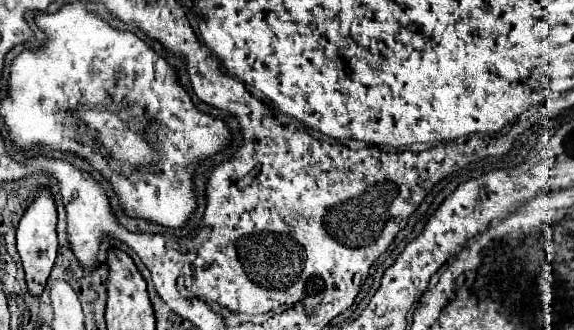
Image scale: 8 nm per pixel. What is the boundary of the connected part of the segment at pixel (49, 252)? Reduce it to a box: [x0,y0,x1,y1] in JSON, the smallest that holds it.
[17,190,57,296]

